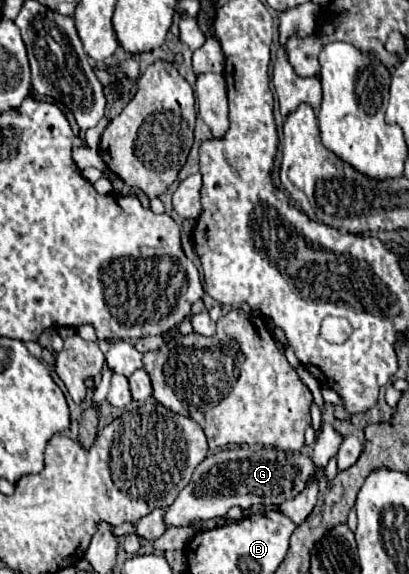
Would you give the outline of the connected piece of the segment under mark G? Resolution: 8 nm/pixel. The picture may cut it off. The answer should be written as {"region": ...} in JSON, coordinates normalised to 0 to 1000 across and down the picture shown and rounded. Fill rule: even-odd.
{"region":[[[575,780],[506,794],[452,854],[433,864],[423,882],[403,892],[408,916],[462,916],[467,909],[496,909],[531,899],[550,899],[560,885],[589,882],[594,889],[623,882],[682,882],[721,868],[765,836],[795,836],[795,815],[770,812],[765,798],[736,787],[692,787],[682,780]]]}

